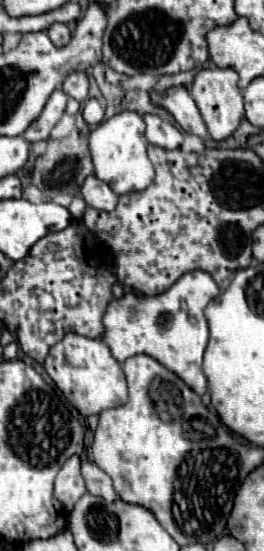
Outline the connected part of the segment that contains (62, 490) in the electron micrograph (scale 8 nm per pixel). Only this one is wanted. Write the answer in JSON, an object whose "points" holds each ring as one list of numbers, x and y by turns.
{"points":[[78,455,70,457,64,463,60,473,56,475,54,491,56,491,58,501,66,507,66,511,70,511,76,505,76,501,86,493,84,479,82,479,82,473,80,473,80,457]]}

